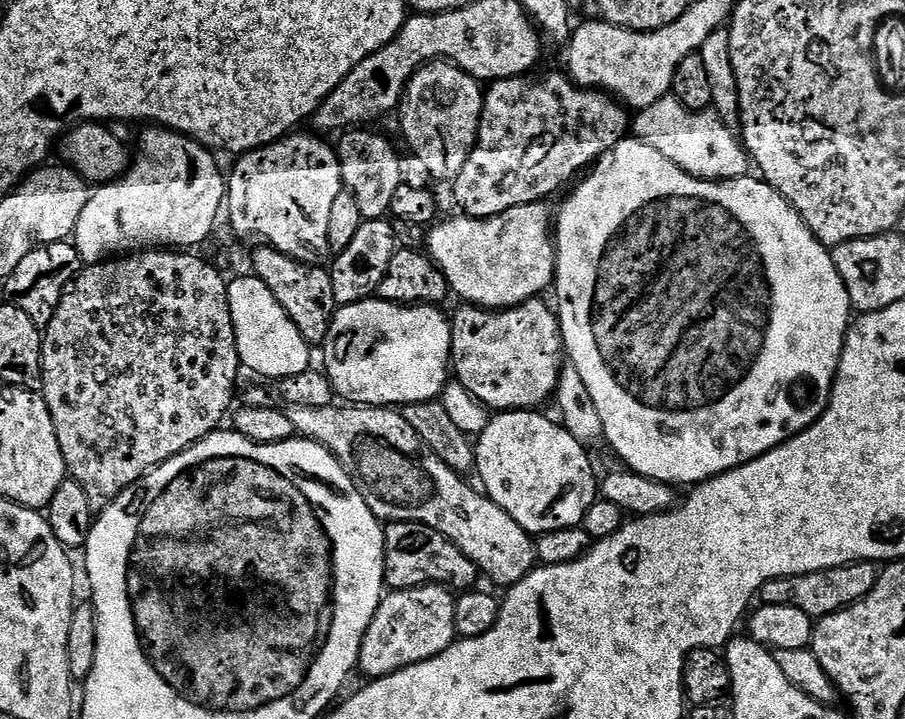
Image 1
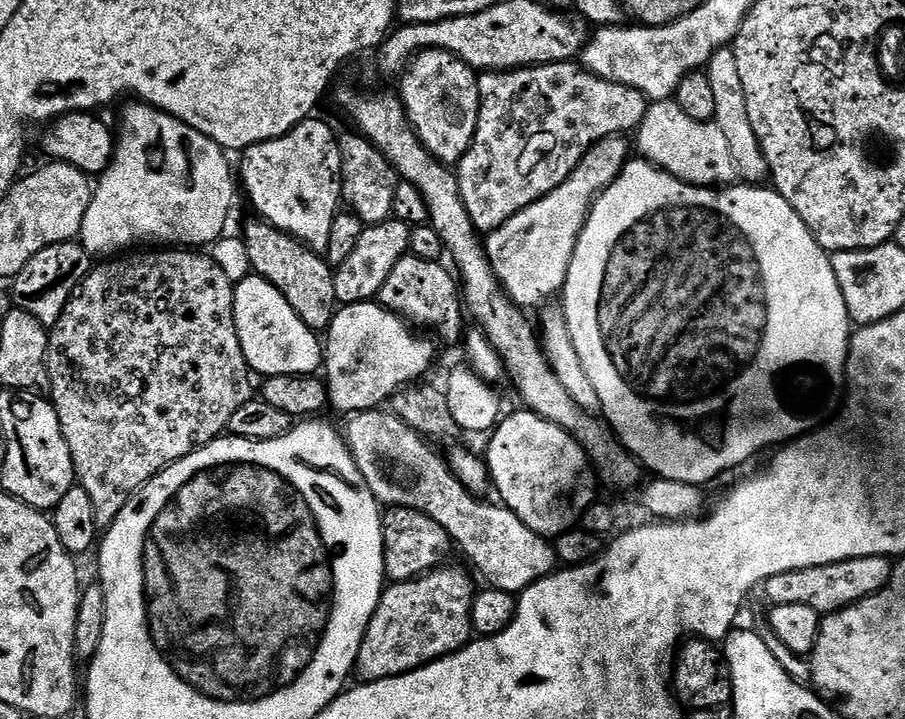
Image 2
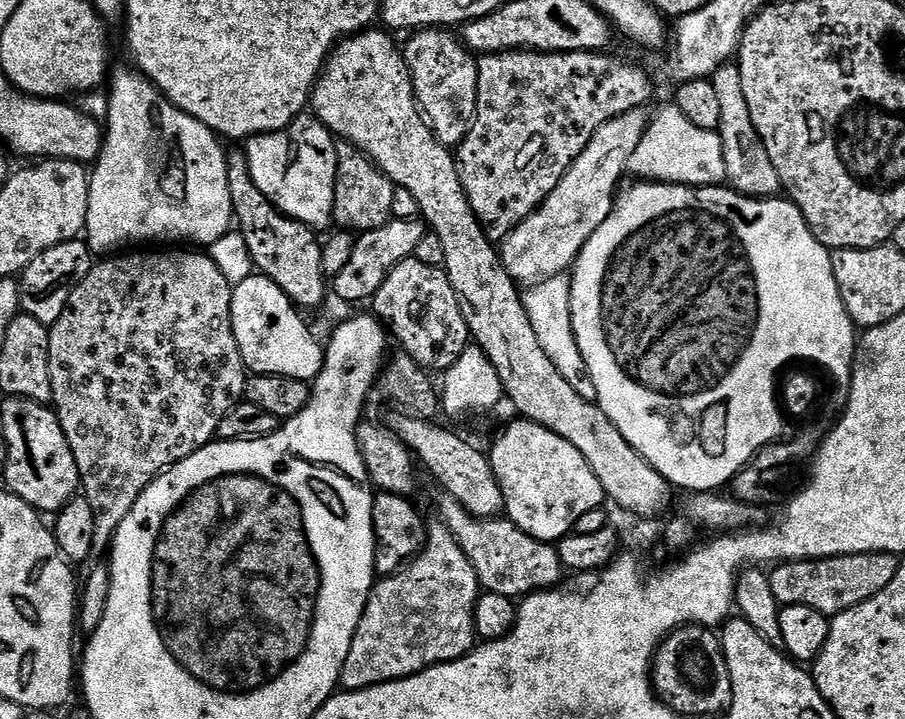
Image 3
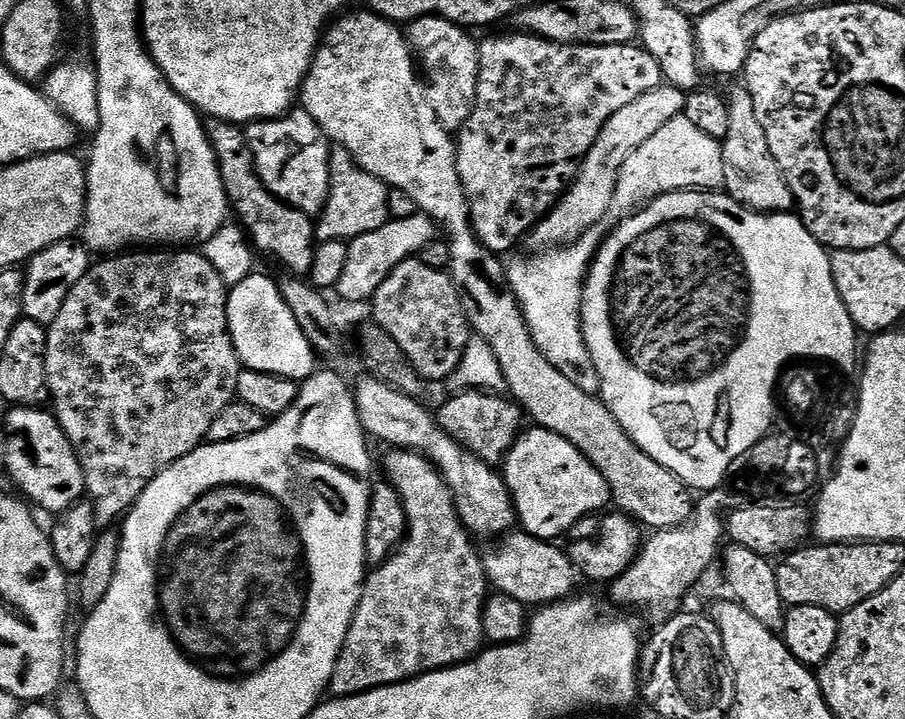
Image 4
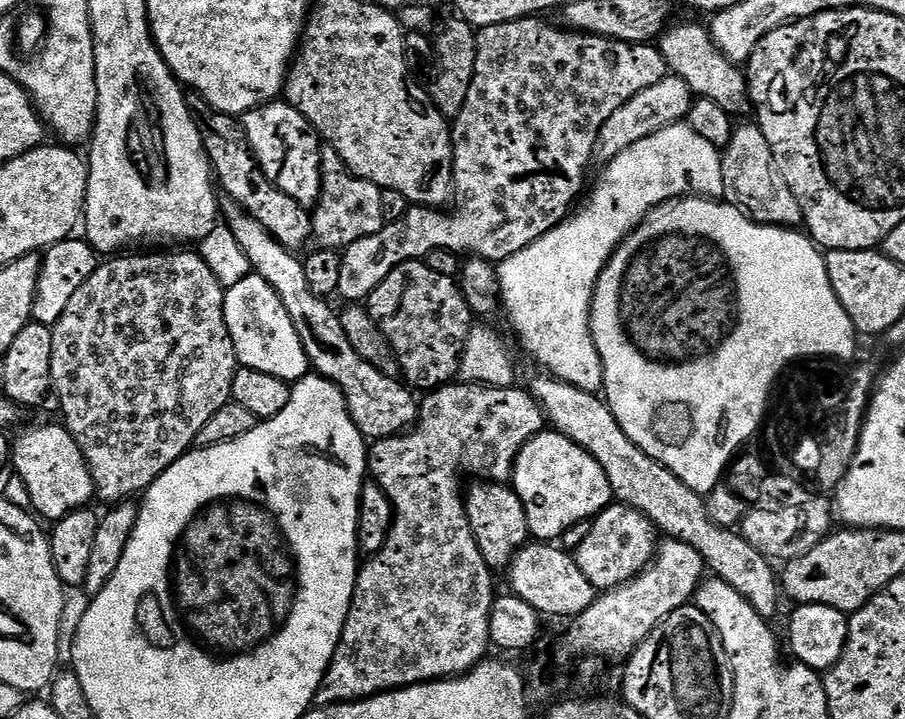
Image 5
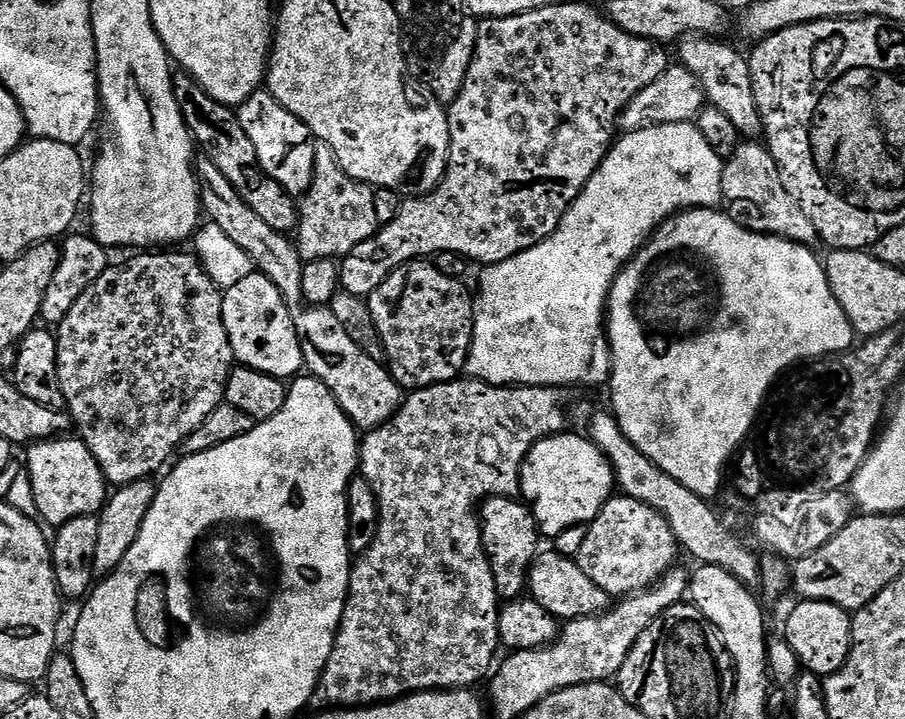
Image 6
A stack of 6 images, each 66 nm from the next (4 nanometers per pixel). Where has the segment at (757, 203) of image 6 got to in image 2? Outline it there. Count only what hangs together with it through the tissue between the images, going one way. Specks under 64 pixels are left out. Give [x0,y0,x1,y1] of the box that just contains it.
[706,47,769,185]

